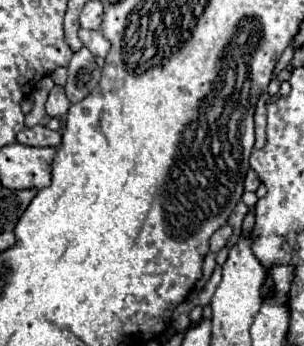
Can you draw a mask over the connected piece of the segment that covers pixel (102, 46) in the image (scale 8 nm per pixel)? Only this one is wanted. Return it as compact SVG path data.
M80 29L80 39L82 43L96 55L96 57L104 57L110 49L110 41L100 33L100 31L90 31L90 29Z

